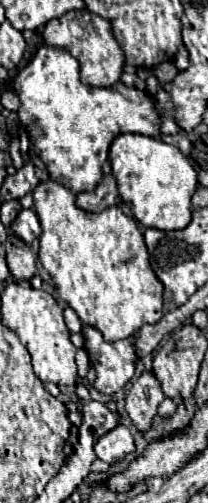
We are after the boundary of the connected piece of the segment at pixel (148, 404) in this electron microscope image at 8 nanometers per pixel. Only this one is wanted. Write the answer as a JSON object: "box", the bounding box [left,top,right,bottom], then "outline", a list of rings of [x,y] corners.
{"box":[126,373,164,433],"outline":[[[142,373],[140,379],[132,385],[132,389],[126,395],[126,411],[132,425],[138,431],[144,433],[152,427],[152,419],[162,399],[164,399],[164,393],[160,389],[158,379],[152,373]]]}

